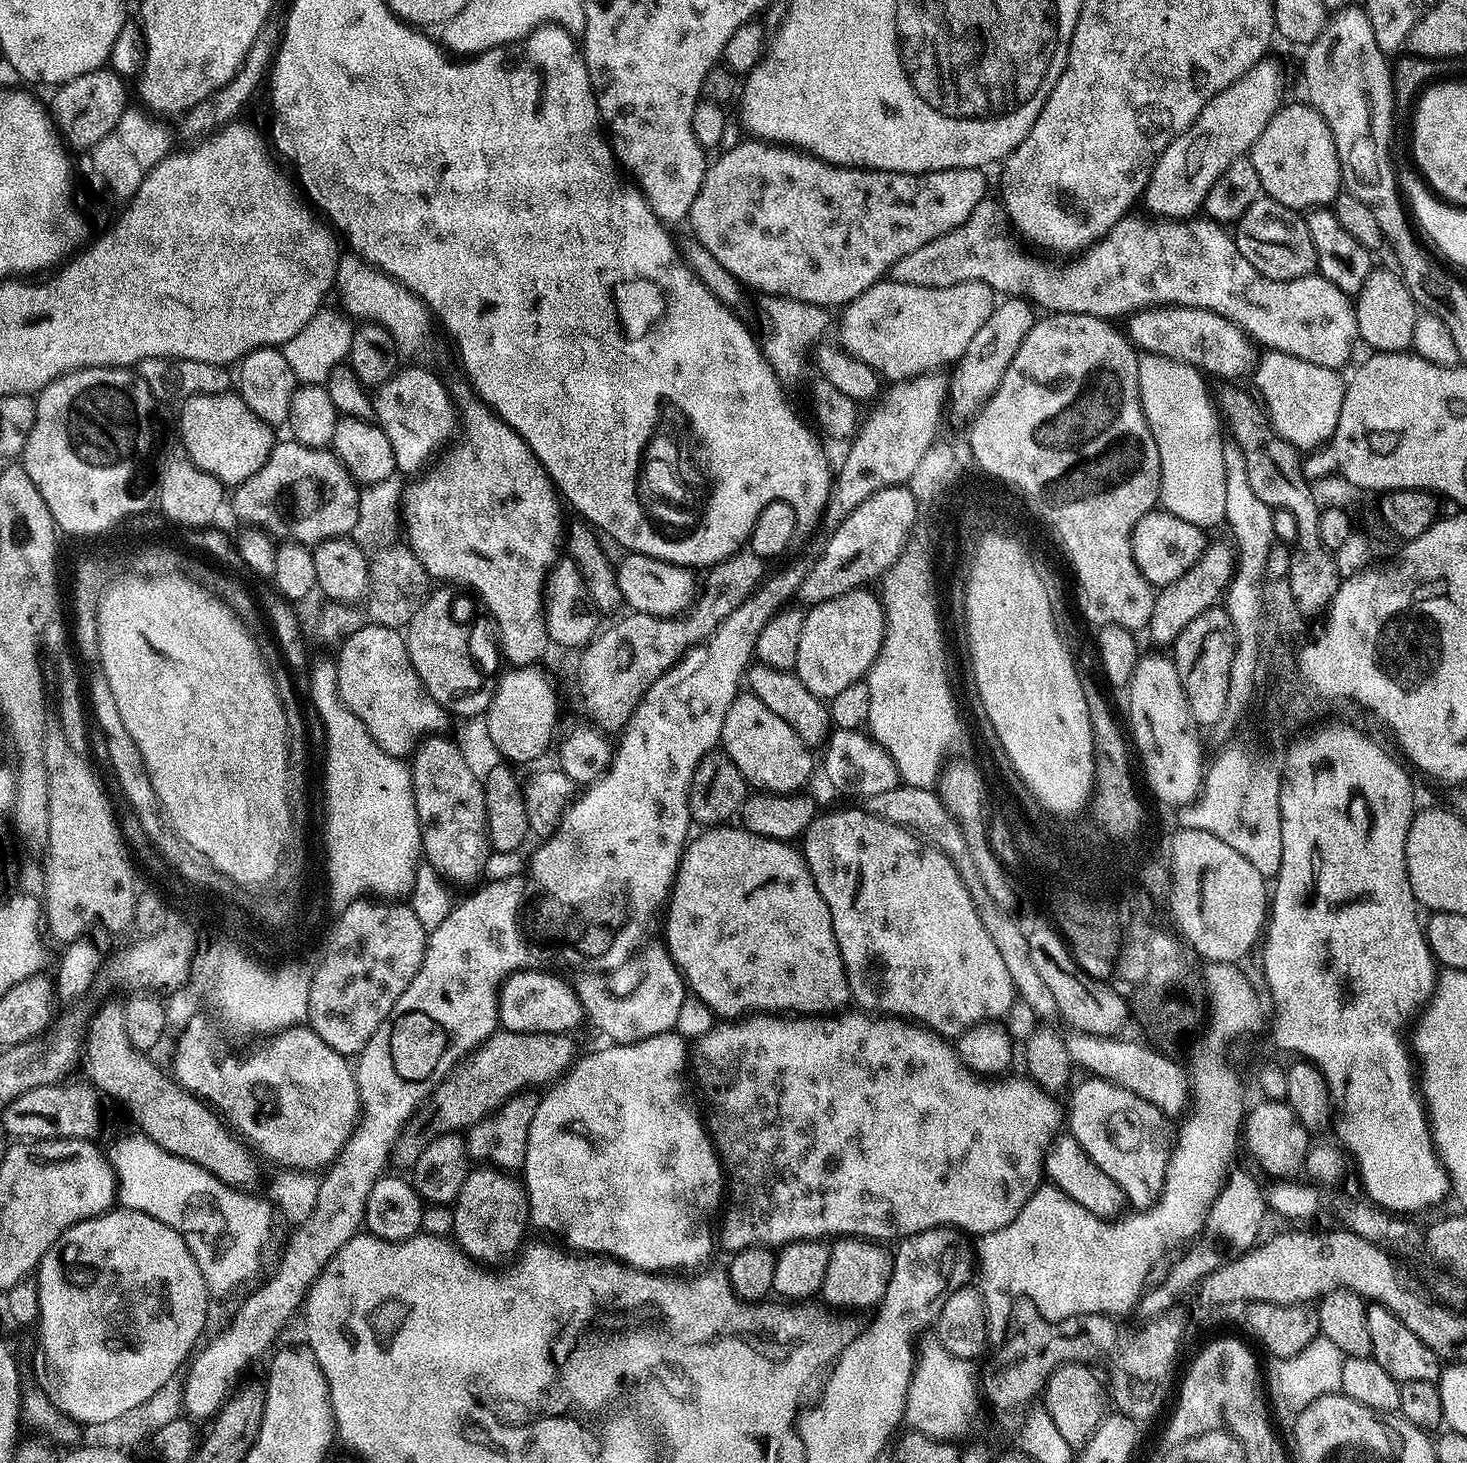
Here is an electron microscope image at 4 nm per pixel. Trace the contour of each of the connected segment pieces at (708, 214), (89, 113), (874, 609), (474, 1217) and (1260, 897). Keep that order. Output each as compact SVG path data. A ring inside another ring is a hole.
M759 138L741 139L734 147L724 148L720 154L721 156L716 161L713 159L705 170L702 190L694 200L694 206L688 215L687 223L692 224L691 235L706 250L710 250L710 254L714 254L714 258L718 258L718 262L722 262L726 271L741 285L749 284L750 287L757 288L757 293L760 294L789 296L802 302L821 304L829 310L835 309L835 304L849 304L854 298L858 298L858 294L885 279L891 273L894 262L898 262L898 258L906 258L906 254L918 250L918 246L926 246L926 242L934 242L934 238L962 226L962 222L970 218L974 206L978 206L978 202L982 202L989 195L988 180L979 168L951 168L937 172L878 172L871 168L841 168L818 160L815 156L792 146L769 146Z
M105 66L98 70L90 70L90 74L82 74L70 82L59 85L52 96L50 115L57 132L60 133L69 149L84 148L91 150L95 144L102 142L110 130L122 118L125 108L129 107L128 88L125 77Z
M867 587L811 605L804 613L802 638L798 638L798 662L794 669L797 678L810 694L830 702L834 694L864 680L872 664L880 656L884 644L884 606L879 595Z
M491 1166L477 1169L477 1172L476 1169L469 1171L466 1182L462 1182L462 1190L458 1190L451 1205L454 1218L451 1235L460 1251L477 1265L511 1265L525 1243L524 1231L530 1228L528 1196L524 1193L523 1183L515 1180L515 1175Z
M1206 830L1188 832L1176 840L1176 880L1176 912L1201 961L1236 964L1242 954L1251 953L1255 944L1257 947L1270 916L1270 888L1264 876L1242 854Z

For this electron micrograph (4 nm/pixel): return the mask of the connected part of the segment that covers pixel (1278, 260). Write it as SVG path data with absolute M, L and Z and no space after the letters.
M1267 198L1255 200L1235 225L1234 239L1242 258L1271 280L1293 280L1317 271L1316 251L1307 219L1297 209Z

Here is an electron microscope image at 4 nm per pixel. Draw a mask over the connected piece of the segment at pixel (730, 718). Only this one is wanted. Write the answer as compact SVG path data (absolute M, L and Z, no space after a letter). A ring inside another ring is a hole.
M751 694L737 695L736 701L726 710L726 722L722 722L722 734L720 735L722 751L727 754L738 766L745 780L753 789L760 792L775 792L777 794L796 794L800 788L812 776L812 752L813 749L804 743L804 739L791 728L784 719L770 706L766 706L757 696Z

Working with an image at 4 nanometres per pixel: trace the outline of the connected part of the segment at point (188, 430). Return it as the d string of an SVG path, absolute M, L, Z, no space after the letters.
M235 391L217 396L191 396L180 408L180 440L184 443L183 455L190 457L194 466L214 474L225 486L246 482L272 452L273 425L262 422L250 406Z

